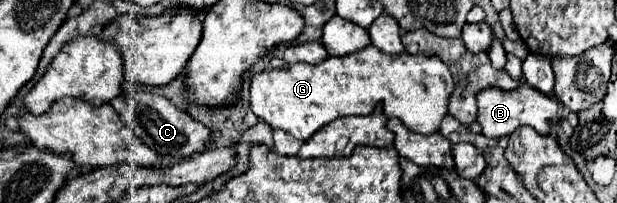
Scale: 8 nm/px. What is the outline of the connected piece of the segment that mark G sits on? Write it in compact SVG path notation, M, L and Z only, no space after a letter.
M368 45L364 51L328 57L318 65L294 63L256 73L250 87L250 107L272 129L282 129L300 141L306 141L320 127L338 117L372 113L378 101L382 101L382 109L388 117L408 117L410 131L432 135L440 131L452 93L454 79L438 55L388 55Z

